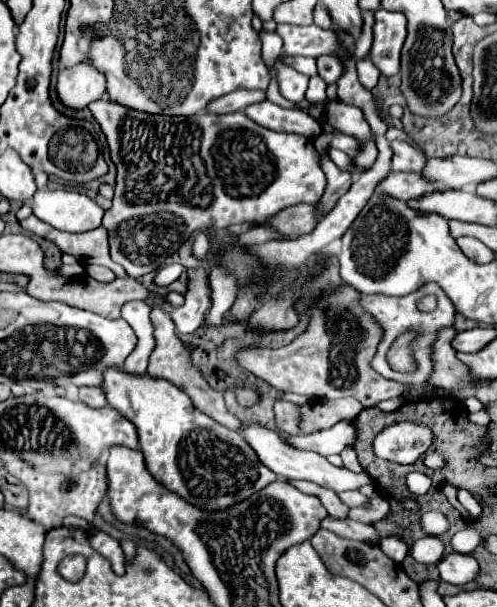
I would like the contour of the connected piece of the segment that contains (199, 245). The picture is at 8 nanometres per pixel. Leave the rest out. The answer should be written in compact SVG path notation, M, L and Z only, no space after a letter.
M197 232L195 242L193 242L193 246L191 246L191 254L193 254L197 260L201 260L201 258L207 256L207 252L209 252L209 240L207 240L207 236L205 236L203 232Z

